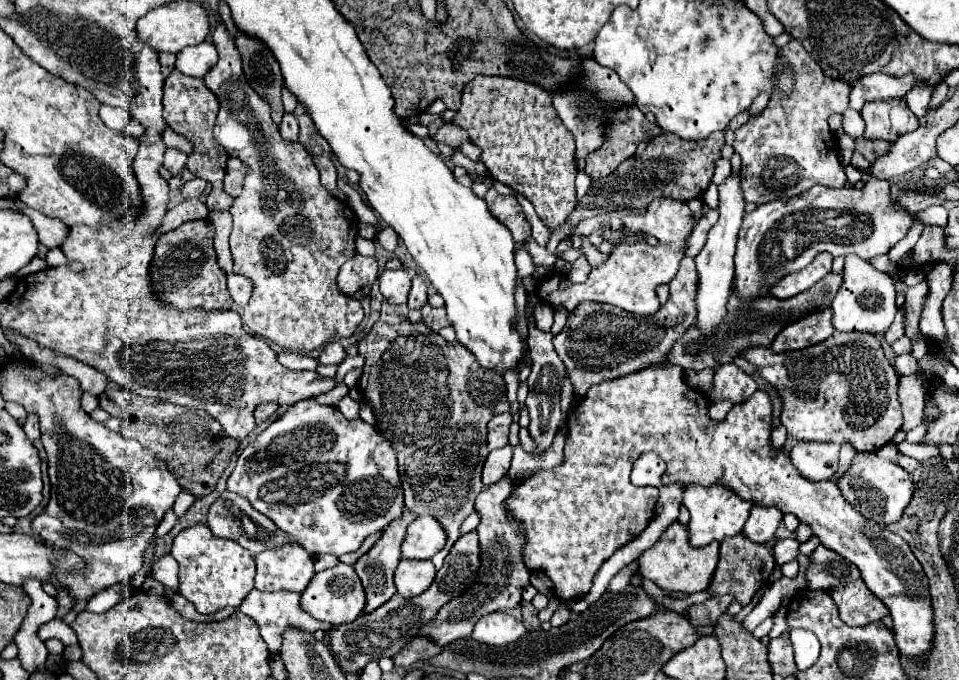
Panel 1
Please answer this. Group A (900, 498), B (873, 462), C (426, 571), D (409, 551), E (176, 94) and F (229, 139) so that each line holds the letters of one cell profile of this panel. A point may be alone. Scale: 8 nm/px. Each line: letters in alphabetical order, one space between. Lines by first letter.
A B
C
D
E
F

